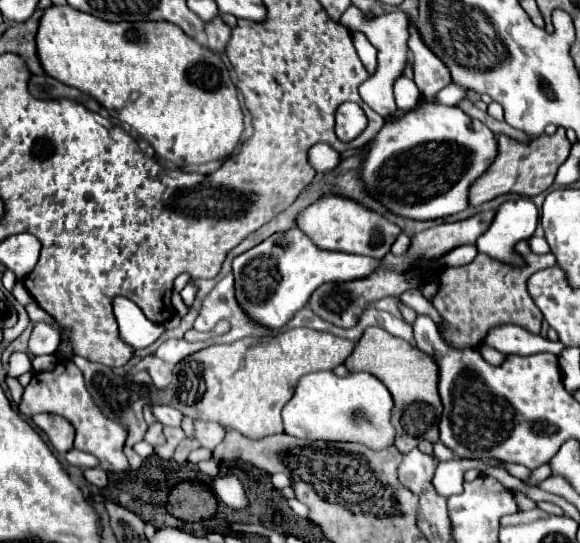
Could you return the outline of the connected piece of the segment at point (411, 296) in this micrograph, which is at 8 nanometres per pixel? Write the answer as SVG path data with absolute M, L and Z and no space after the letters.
M418 288L408 290L404 292L400 296L400 300L408 305L409 307L413 308L417 314L430 314L431 312L431 319L437 324L441 324L443 322L442 317L435 309L435 307L426 300L423 295L421 294Z

